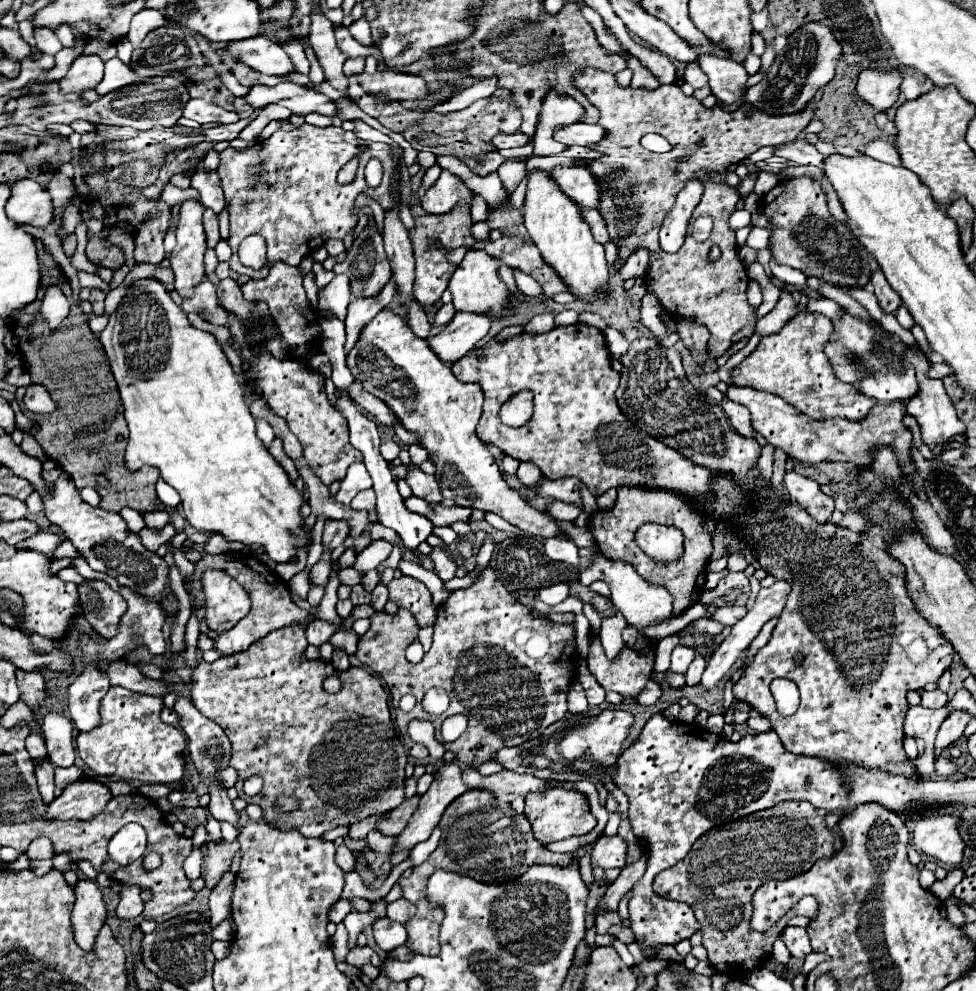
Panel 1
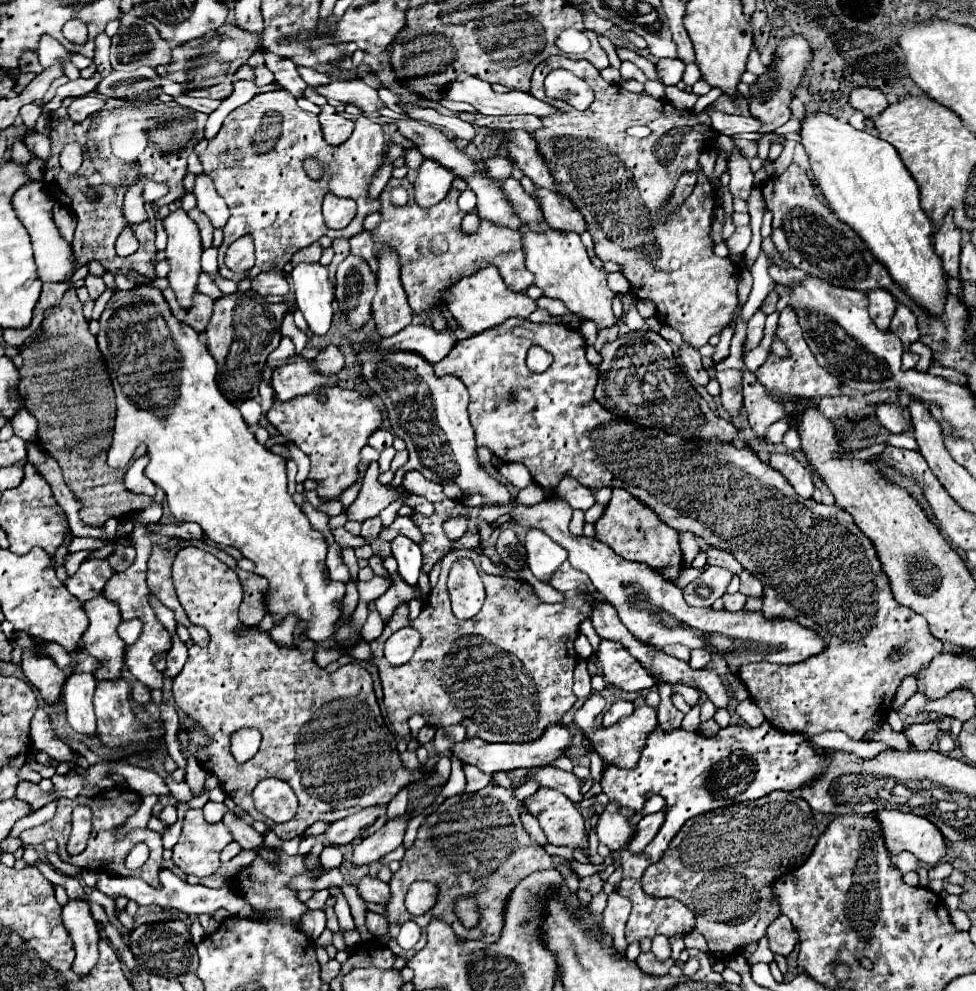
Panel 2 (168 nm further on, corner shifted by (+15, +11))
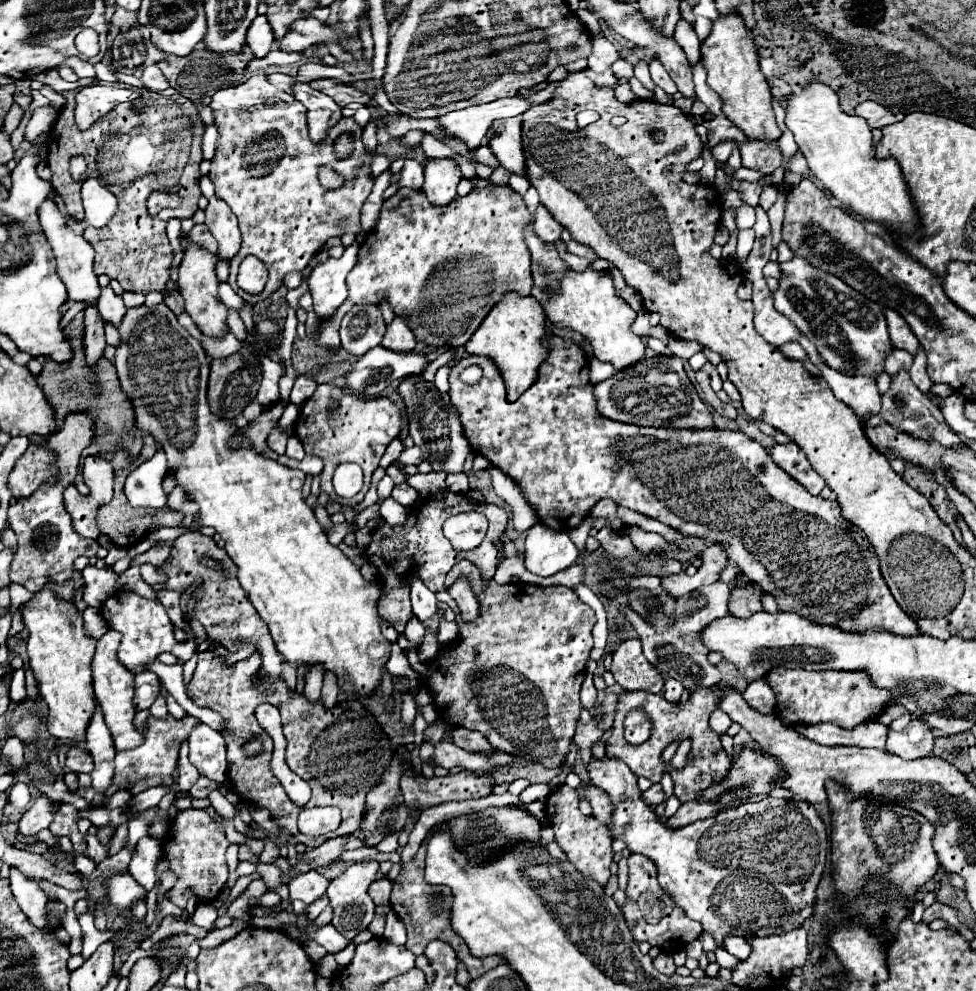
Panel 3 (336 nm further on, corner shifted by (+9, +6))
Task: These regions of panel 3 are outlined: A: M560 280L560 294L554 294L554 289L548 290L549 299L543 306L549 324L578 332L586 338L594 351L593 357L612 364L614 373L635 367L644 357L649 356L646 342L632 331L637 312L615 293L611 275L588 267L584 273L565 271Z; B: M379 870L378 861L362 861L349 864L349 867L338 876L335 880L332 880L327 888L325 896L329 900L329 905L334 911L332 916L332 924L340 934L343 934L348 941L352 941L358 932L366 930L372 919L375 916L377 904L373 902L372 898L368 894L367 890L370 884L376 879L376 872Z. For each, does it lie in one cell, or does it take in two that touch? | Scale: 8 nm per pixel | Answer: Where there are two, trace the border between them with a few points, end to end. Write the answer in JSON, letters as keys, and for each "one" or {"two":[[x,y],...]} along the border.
{"A":"one","B":"one"}

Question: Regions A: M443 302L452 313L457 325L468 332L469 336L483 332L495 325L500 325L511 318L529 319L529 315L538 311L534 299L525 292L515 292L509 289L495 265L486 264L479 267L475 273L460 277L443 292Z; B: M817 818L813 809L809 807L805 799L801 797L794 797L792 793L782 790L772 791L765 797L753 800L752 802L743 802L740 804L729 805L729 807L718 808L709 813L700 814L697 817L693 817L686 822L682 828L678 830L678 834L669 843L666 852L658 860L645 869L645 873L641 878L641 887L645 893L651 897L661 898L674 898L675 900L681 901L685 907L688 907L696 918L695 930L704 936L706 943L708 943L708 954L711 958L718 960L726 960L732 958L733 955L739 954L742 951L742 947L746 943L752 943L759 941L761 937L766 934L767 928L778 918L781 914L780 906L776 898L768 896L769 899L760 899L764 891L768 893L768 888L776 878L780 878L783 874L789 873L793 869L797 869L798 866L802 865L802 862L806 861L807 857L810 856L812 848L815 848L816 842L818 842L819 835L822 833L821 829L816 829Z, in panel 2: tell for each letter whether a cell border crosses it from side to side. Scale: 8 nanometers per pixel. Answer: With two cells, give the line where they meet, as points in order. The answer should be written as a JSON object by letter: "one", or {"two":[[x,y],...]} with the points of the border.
{"A":"one","B":"one"}

